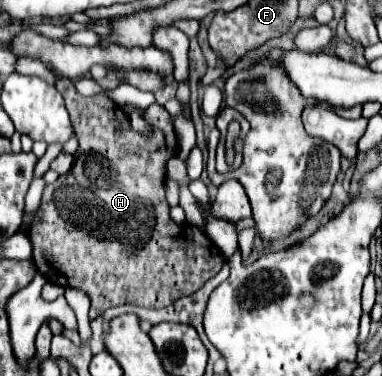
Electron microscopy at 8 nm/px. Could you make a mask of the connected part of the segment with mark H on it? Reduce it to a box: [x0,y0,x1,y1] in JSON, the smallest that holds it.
[28,76,226,318]

